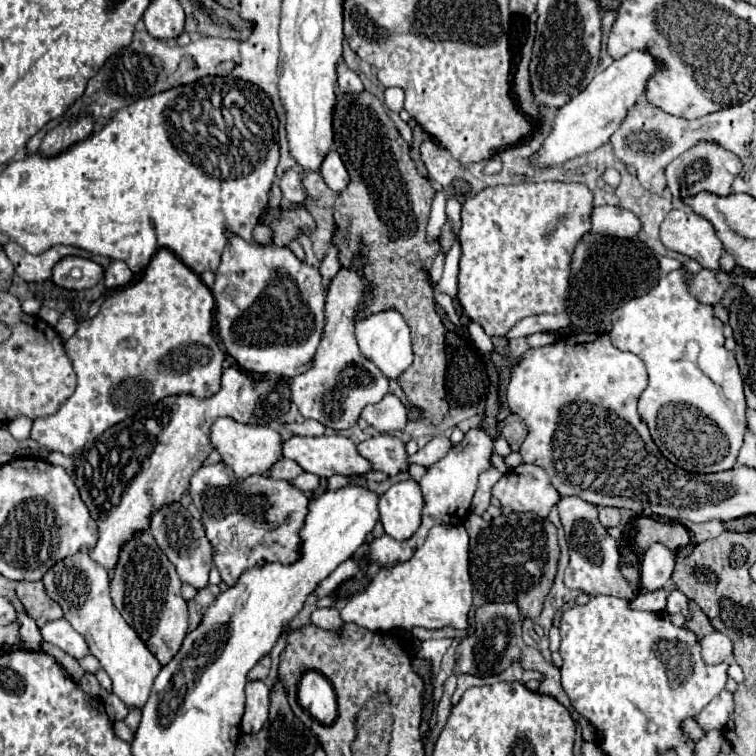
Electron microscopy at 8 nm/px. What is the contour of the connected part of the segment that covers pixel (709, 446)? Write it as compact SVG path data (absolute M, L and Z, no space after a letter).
M669 272L665 278L659 280L659 284L651 292L619 306L613 312L611 322L613 344L619 350L629 350L637 354L647 366L649 386L639 398L639 414L647 422L651 438L663 452L663 456L675 466L695 474L711 474L733 468L737 452L743 444L743 434L747 430L743 378L737 368L735 354L725 350L723 346L723 322L715 318L711 306L697 302L689 294L689 286L683 278L683 272Z

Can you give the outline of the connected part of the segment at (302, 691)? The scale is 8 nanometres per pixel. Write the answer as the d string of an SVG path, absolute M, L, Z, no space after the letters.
M307 670L297 686L297 700L321 724L333 724L337 716L337 698L331 682L315 670Z

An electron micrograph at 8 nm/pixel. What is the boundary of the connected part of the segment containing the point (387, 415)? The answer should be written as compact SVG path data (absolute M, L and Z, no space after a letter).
M387 394L387 396L383 396L381 402L369 404L367 408L363 408L361 418L379 432L395 432L395 430L405 428L407 408L403 406L403 402L397 396Z

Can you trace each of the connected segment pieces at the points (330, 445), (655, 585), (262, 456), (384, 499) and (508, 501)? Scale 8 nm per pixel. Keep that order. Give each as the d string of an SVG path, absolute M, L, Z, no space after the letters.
M331 434L331 436L291 436L283 440L283 458L295 460L305 472L313 472L317 476L333 476L333 474L363 474L371 470L369 462L357 454L355 444L341 436L341 434Z
M653 544L643 556L639 564L641 574L641 590L659 590L671 586L671 574L675 566L675 556L663 544Z
M219 418L209 430L209 440L213 448L221 454L221 460L227 466L231 466L235 476L239 476L239 480L253 474L265 474L271 468L271 464L275 464L281 458L281 434L269 426L239 424L231 418Z
M405 480L393 484L379 500L379 512L381 522L385 526L385 534L395 540L411 538L421 524L423 504L425 500L419 482Z
M525 462L509 470L493 486L493 496L505 510L535 512L541 518L547 518L551 508L561 500L559 492L551 486L547 472Z

